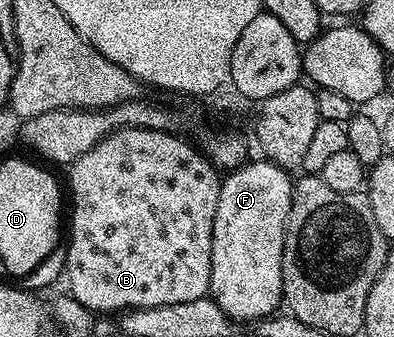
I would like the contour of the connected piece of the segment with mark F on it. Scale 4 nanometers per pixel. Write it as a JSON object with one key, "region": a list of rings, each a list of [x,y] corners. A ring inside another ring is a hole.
{"region":[[[256,159],[232,169],[222,179],[219,206],[215,206],[209,290],[211,299],[234,321],[264,320],[283,304],[281,263],[295,180],[270,160]]]}

